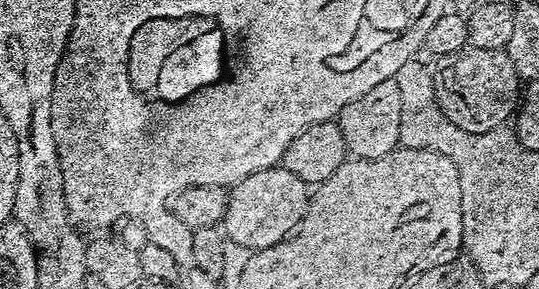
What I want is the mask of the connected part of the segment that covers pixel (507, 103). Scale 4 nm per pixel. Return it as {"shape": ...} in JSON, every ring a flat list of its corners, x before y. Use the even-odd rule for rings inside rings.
{"shape":[[467,45,461,52,450,54,438,59,435,75,435,99,441,112,457,128,470,134,484,134,490,130,497,130,508,125,509,119,516,113,521,102,521,79,517,76,517,68,513,68,513,60,509,60,506,50,493,48,477,48]]}

